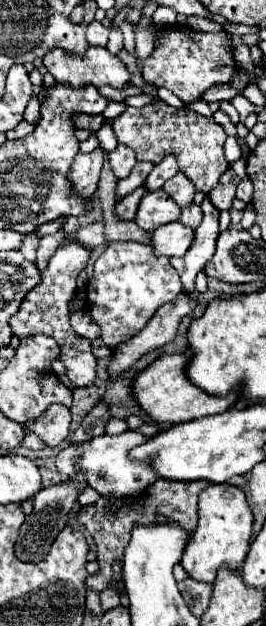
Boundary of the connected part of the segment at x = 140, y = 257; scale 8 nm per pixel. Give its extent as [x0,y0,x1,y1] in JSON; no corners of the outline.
[86,241,182,349]

